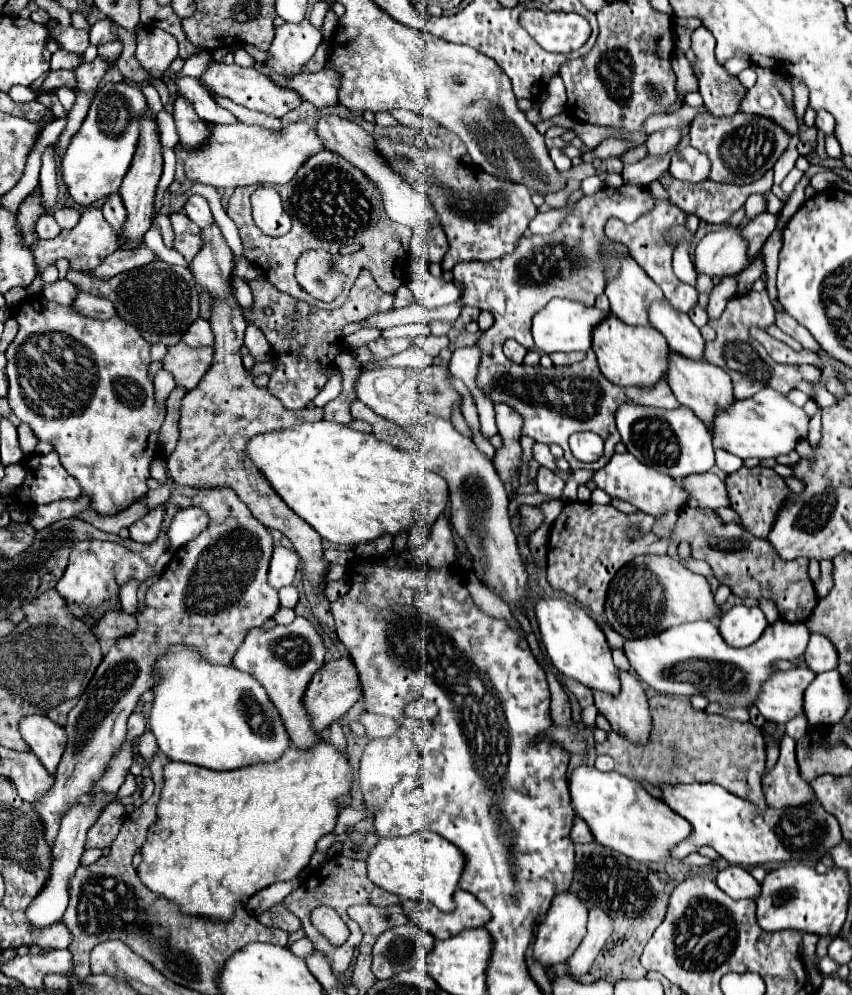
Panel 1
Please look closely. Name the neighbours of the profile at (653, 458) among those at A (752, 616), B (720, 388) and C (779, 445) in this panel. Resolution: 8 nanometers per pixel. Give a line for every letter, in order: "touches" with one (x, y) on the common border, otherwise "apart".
A: apart
B: touches (697, 416)
C: touches (711, 440)

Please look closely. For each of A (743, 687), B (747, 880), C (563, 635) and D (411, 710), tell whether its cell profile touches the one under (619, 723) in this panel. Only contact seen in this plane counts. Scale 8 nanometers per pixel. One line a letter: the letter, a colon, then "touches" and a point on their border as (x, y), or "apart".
A: touches (640, 681)
B: apart
C: touches (607, 692)
D: apart

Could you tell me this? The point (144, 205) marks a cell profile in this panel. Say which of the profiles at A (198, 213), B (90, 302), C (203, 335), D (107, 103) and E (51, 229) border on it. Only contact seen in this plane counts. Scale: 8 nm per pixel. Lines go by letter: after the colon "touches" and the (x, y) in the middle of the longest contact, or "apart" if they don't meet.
A: apart
B: apart
C: apart
D: touches (135, 149)
E: apart

